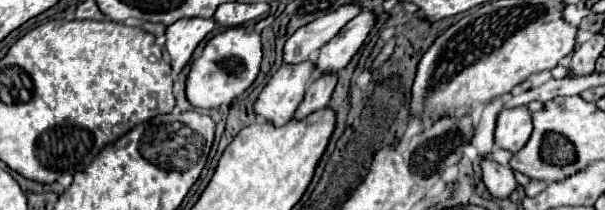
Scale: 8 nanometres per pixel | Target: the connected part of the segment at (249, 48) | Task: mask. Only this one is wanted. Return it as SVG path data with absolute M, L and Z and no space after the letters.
M236 26L226 32L220 32L206 42L202 56L192 62L192 70L186 80L186 96L196 108L218 108L230 104L240 96L258 76L262 62L262 44L260 34L254 26Z

